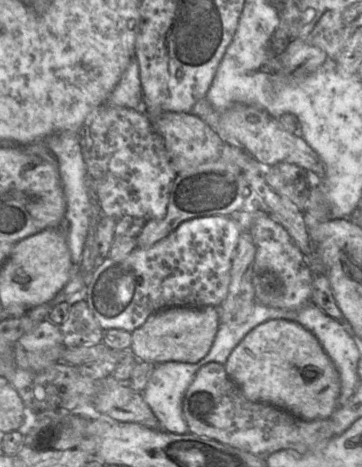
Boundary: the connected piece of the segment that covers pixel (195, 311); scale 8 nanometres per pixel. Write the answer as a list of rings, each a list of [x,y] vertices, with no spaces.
[[[213,306],[171,307],[160,310],[131,332],[130,352],[139,360],[155,364],[198,362],[209,351],[219,326],[218,309]]]

